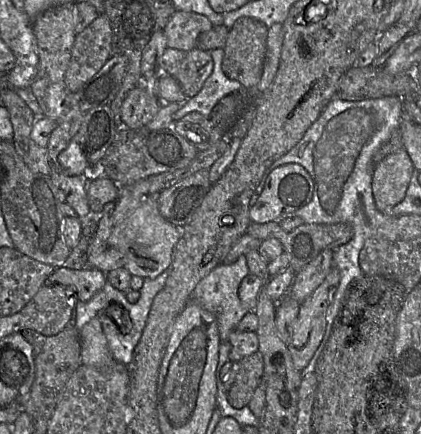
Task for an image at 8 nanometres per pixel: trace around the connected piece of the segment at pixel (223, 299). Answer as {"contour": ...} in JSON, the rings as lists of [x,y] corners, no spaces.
{"contour":[[[246,255],[240,256],[235,262],[225,265],[219,264],[210,271],[193,290],[190,301],[197,303],[203,309],[214,314],[218,320],[220,332],[219,361],[216,368],[216,377],[220,377],[221,368],[229,360],[231,344],[229,335],[236,330],[243,316],[249,311],[243,306],[239,298],[239,287],[242,280],[249,274]]]}

